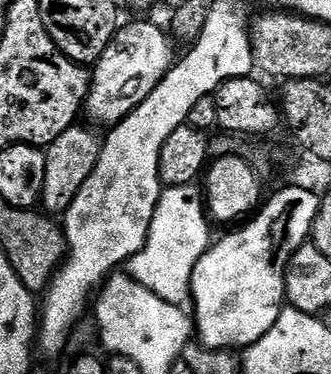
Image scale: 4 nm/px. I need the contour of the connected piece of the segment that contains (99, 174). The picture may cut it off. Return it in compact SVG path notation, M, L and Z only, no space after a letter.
M211 16L210 19L204 24L204 32L200 32L200 36L194 39L192 45L189 47L190 50L186 55L179 57L177 61L171 65L169 72L162 77L160 84L156 87L153 92L150 93L147 98L145 98L131 114L122 119L121 122L117 123L113 127L114 130L110 135L105 135L104 141L102 143L102 151L100 152L100 160L96 164L96 168L92 172L92 176L88 176L88 180L84 180L84 188L80 188L80 192L76 196L76 200L72 200L72 204L64 212L64 233L66 235L66 257L61 266L58 267L58 271L54 274L53 278L50 280L49 286L46 287L44 291L44 297L46 299L41 299L40 302L40 325L36 330L36 346L37 349L42 349L48 357L54 358L66 345L69 344L70 338L70 329L78 322L78 317L82 313L87 313L88 302L86 306L86 297L90 293L93 295L95 291L99 289L105 283L106 279L110 277L111 274L115 273L119 269L118 266L126 258L126 241L130 238L130 210L138 210L142 206L142 202L153 203L154 198L154 189L159 189L160 179L158 173L160 172L160 152L164 148L164 140L168 140L168 136L172 136L172 132L176 132L176 128L187 125L190 113L192 112L192 107L199 102L201 98L208 98L213 95L215 90L219 90L223 82L232 80L233 78L249 78L255 73L256 67L254 64L254 53L252 52L252 44L250 43L250 26L248 22L245 22L242 18L218 18L218 16Z

